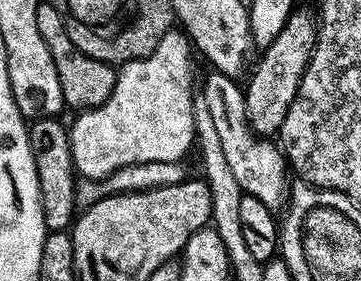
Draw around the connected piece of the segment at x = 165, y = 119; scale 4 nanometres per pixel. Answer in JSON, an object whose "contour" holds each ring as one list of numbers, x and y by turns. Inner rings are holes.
{"contour":[[172,29,168,33,164,33,164,37,160,37,160,45,156,45,156,49,152,49,152,53,143,59,137,59,131,63,123,63,117,68,114,88,110,91,105,103,101,107,91,107,82,109,77,112,78,115,74,119,74,124,69,124,70,132,70,148,72,149,72,157,74,158,75,172,83,180,106,181,109,180,114,171,120,170,122,167,135,166,138,163,146,163,152,161,174,162,185,160,186,150,195,146,194,137,194,101,196,98,196,79,194,83,194,63,190,60,192,56,192,45,181,30]]}

